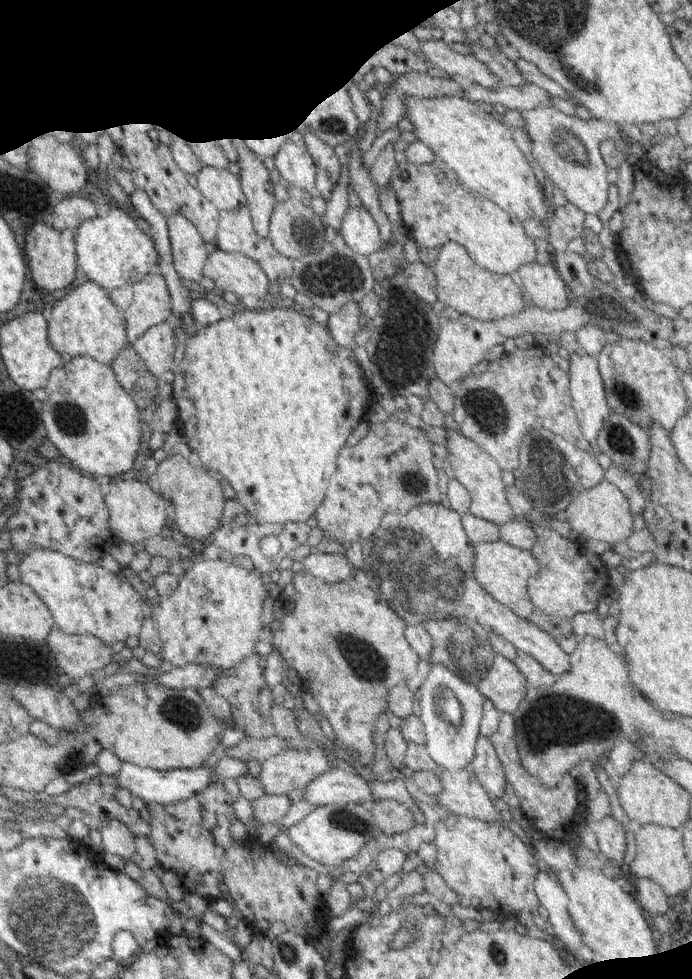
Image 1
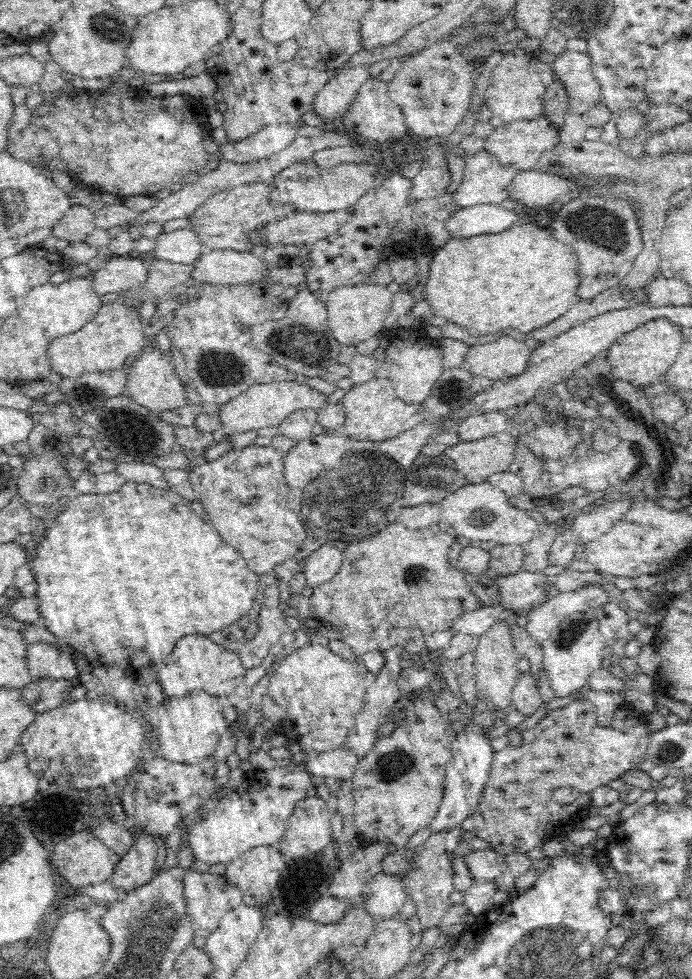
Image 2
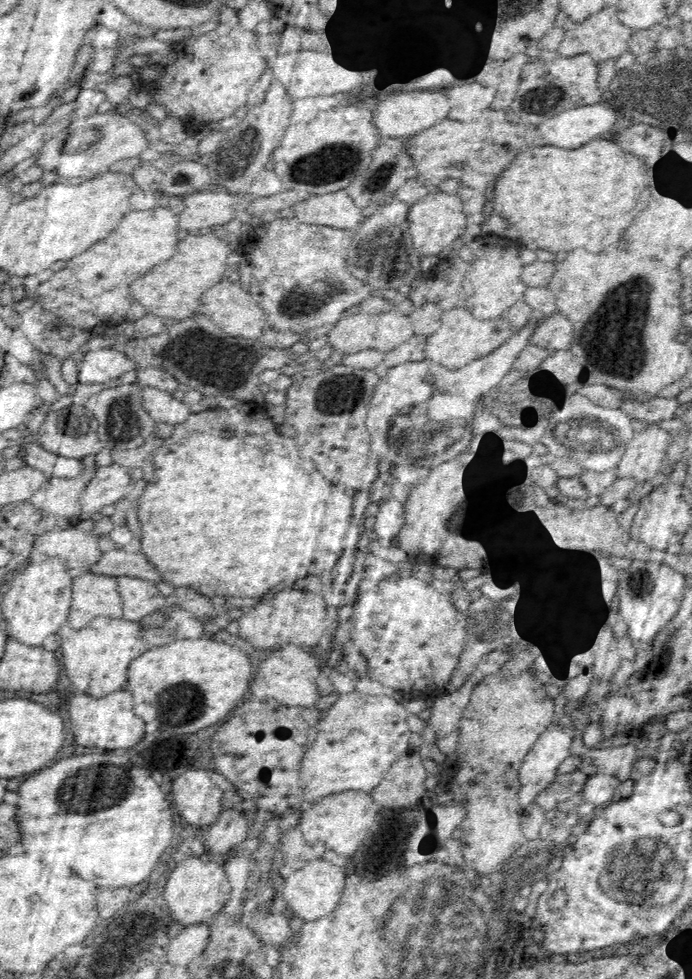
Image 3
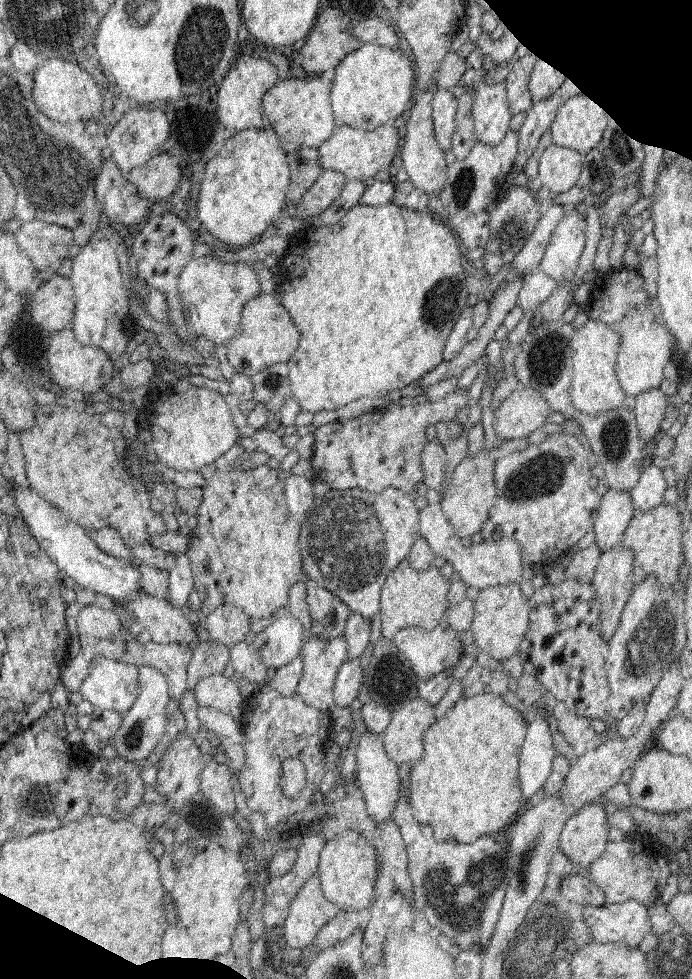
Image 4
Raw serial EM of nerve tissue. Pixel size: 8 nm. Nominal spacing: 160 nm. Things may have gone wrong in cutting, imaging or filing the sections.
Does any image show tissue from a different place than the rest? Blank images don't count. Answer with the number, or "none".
none

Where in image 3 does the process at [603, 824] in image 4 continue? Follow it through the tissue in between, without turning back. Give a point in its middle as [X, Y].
[604, 36]

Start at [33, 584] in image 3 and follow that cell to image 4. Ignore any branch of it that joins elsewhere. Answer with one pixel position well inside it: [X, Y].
[370, 86]

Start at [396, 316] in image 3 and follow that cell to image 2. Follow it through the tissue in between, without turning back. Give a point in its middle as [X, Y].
[266, 406]

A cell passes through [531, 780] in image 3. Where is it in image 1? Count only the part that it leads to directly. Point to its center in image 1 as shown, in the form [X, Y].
[166, 788]

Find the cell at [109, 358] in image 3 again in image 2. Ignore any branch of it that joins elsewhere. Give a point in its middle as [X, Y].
[0, 427]

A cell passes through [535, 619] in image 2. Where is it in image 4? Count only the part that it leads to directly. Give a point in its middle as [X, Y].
[141, 729]

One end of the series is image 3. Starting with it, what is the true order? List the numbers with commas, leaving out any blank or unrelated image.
3, 1, 2, 4

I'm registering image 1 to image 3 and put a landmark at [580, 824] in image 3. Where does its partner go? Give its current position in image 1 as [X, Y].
[78, 835]

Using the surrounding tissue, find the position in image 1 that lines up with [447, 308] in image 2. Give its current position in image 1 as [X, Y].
[627, 594]

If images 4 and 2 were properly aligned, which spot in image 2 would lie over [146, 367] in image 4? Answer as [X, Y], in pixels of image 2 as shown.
[283, 751]

